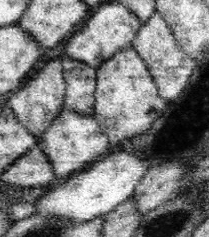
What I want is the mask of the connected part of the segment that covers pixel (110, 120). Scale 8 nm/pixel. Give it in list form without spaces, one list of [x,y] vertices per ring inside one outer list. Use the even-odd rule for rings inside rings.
[[[133,45],[120,48],[96,68],[94,97],[93,115],[113,147],[133,144],[165,108],[145,61]]]

